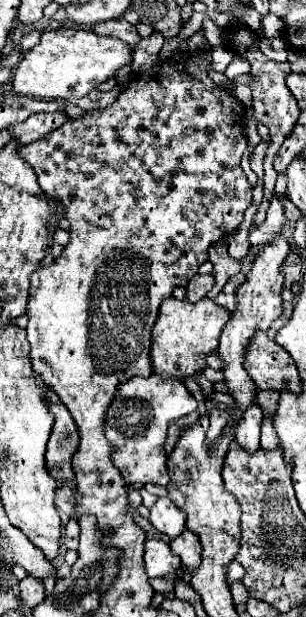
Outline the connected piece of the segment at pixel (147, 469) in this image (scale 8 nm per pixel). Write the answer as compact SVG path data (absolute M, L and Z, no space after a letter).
M150 375L150 377L132 377L126 383L120 383L112 403L112 407L108 407L106 417L104 417L104 435L108 439L108 443L112 445L112 461L116 465L116 469L120 471L122 479L126 483L156 483L156 485L168 485L170 483L170 475L168 475L168 457L164 451L164 443L166 443L166 431L168 425L176 419L180 419L182 415L188 415L192 411L196 411L198 403L192 397L192 393L186 389L186 385L180 379L160 379L158 375Z

